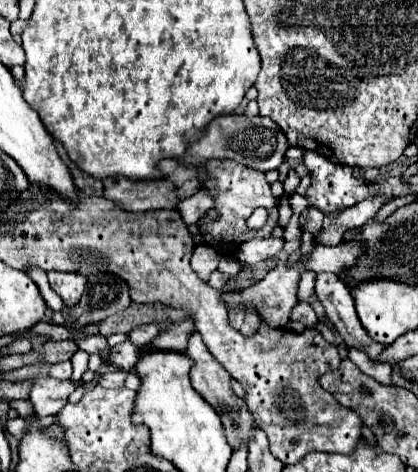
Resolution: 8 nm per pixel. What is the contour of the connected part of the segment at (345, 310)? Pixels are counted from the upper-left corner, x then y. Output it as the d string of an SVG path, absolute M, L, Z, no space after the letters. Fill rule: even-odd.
M336 273L316 275L316 297L322 303L326 317L332 321L332 325L342 335L346 345L354 349L362 349L362 353L368 353L368 357L376 361L376 357L386 347L378 345L376 341L370 341L368 333L362 329L358 321L352 293Z

